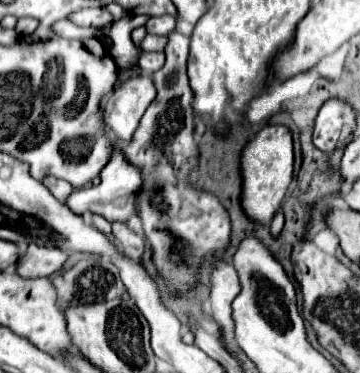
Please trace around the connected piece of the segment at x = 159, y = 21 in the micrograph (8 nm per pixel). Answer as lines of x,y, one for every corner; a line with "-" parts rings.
153,16
145,28
149,34
169,34
175,30
175,16

